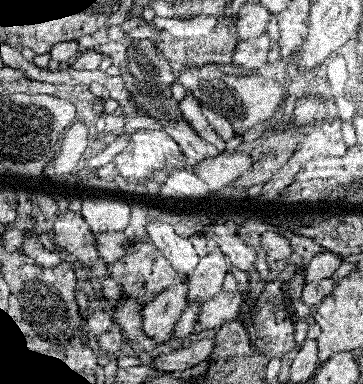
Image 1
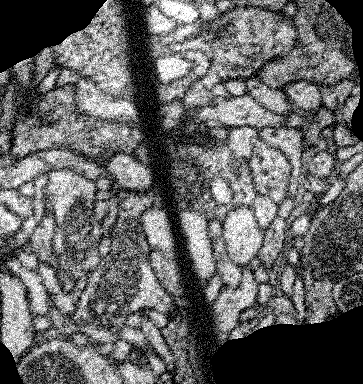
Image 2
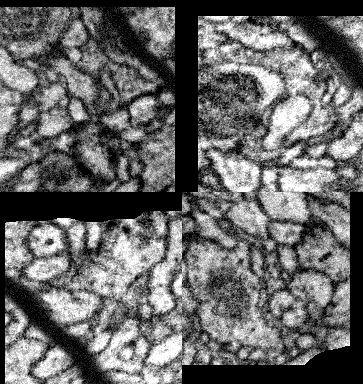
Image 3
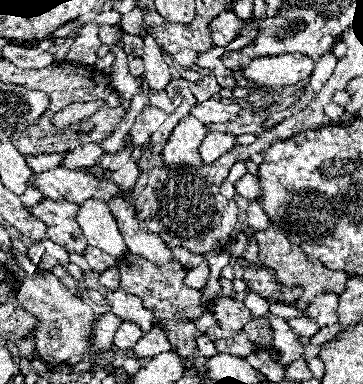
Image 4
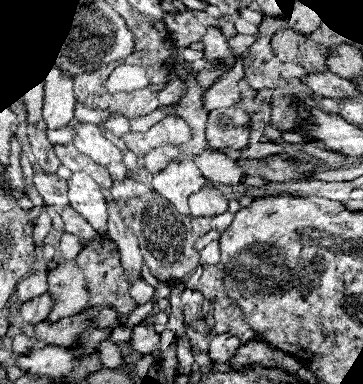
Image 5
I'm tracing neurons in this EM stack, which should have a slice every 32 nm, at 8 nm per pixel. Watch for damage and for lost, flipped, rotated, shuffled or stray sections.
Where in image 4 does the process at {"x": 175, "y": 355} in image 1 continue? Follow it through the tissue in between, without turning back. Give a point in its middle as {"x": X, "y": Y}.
{"x": 167, "y": 368}

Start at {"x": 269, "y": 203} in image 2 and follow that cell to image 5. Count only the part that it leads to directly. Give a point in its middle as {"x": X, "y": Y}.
{"x": 75, "y": 224}

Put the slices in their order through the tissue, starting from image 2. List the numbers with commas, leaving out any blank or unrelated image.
2, 1, 3, 5, 4

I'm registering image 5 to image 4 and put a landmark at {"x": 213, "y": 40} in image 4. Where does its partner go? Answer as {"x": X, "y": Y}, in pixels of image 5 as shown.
{"x": 324, "y": 62}

